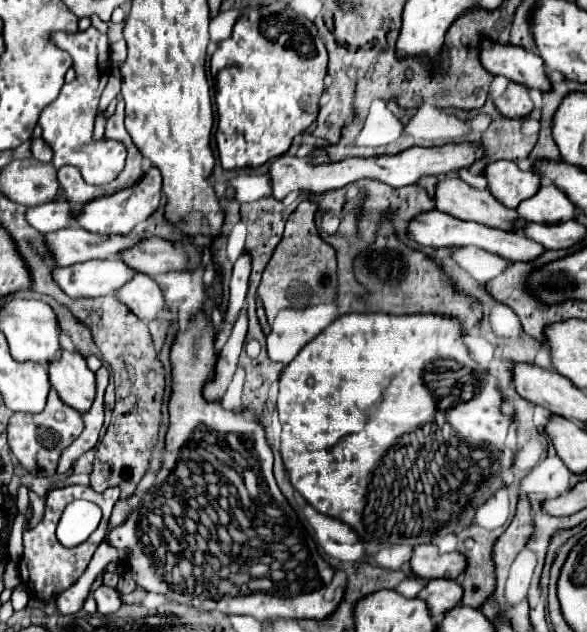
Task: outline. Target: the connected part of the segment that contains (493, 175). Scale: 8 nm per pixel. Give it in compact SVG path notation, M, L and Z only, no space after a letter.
M499 160L487 166L485 176L489 180L491 194L507 208L517 208L521 200L527 200L541 188L541 178L531 170L519 170L515 162Z

